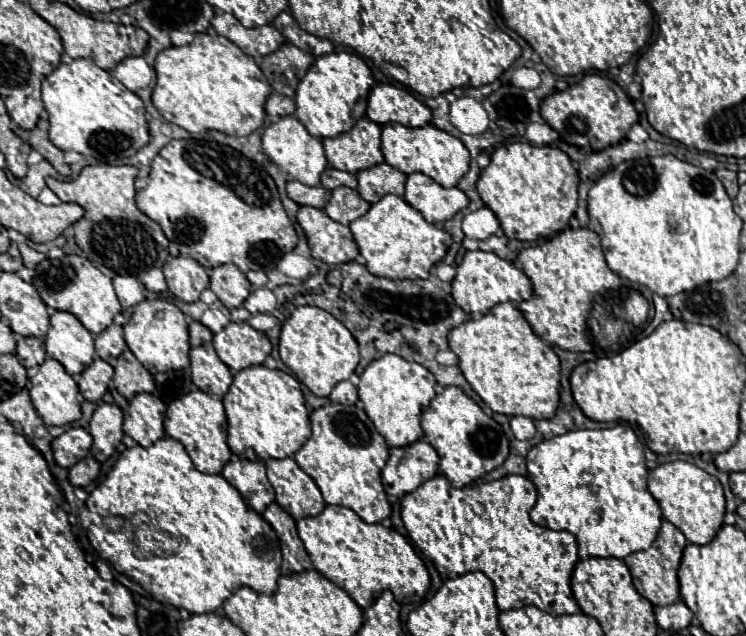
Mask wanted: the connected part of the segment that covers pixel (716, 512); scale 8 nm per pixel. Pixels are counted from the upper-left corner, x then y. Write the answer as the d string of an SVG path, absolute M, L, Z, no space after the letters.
M682 460L660 464L648 472L648 490L660 504L662 516L668 522L672 522L678 530L682 530L688 542L698 546L708 544L720 530L722 518L726 512L722 486L718 478L706 474L698 466L690 462L682 462Z

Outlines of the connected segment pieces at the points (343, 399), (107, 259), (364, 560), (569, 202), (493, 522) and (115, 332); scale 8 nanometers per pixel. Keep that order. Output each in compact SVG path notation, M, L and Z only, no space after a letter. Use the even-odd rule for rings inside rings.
M348 380L346 382L338 382L334 386L334 390L330 392L330 400L332 402L340 402L340 404L356 404L358 402L358 390Z
M94 164L84 166L80 176L70 182L46 178L46 186L62 202L74 202L84 208L84 216L74 224L74 238L80 250L92 260L96 256L104 268L114 270L116 274L138 278L150 268L164 266L168 258L168 238L154 220L136 208L136 174L138 168L134 166Z
M326 506L322 514L302 518L296 526L314 568L342 588L360 608L370 606L384 590L390 590L400 604L424 600L430 586L428 570L408 540L394 528L368 524L344 506Z
M516 142L500 146L482 170L476 190L486 208L494 212L504 234L516 240L538 240L554 236L568 226L578 200L578 172L568 154L552 146Z
M438 474L418 486L414 492L406 494L400 502L402 522L408 536L416 548L434 562L438 574L448 580L462 576L466 572L484 572L496 590L496 604L500 610L512 610L522 606L538 606L540 610L562 616L578 612L578 604L570 590L570 576L574 564L578 562L578 544L570 532L556 532L550 528L536 526L530 520L530 510L536 504L536 486L524 476L504 476L494 482L470 484L464 488L454 488L450 482Z
M112 324L108 326L102 334L98 334L94 338L94 348L96 348L96 354L114 364L116 358L122 354L122 350L126 348L126 342L124 342L124 332L122 332L122 326L118 324Z

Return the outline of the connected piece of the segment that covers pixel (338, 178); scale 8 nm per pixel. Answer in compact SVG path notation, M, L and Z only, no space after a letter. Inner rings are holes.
M328 166L322 176L320 176L320 182L324 188L328 190L334 190L338 186L348 186L348 188L356 188L358 182L356 182L356 174L352 172L342 172L342 170L336 170L332 166Z

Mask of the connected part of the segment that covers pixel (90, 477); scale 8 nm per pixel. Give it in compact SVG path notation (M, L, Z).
M86 456L82 458L78 464L74 464L70 470L68 470L68 480L74 484L74 486L88 486L92 484L100 474L100 464L92 458L92 456Z

